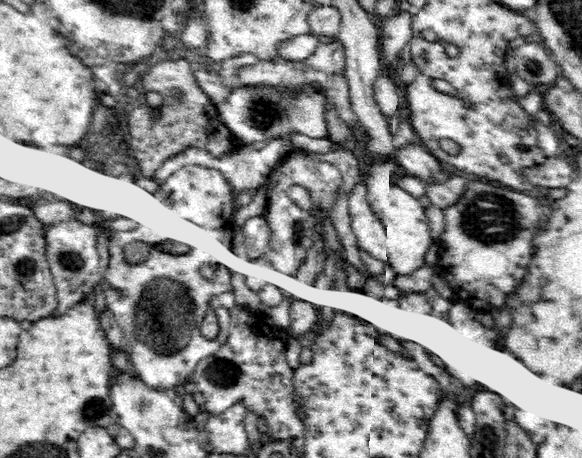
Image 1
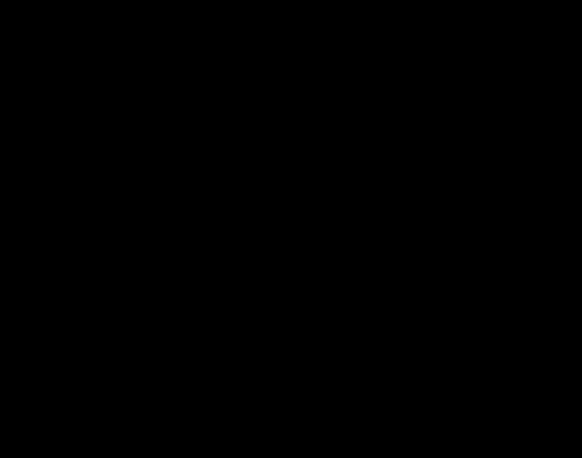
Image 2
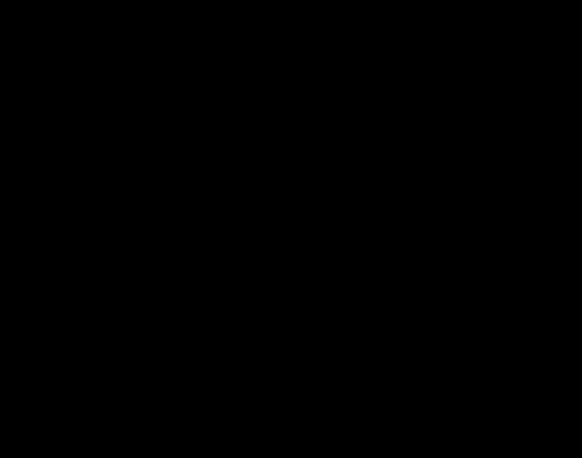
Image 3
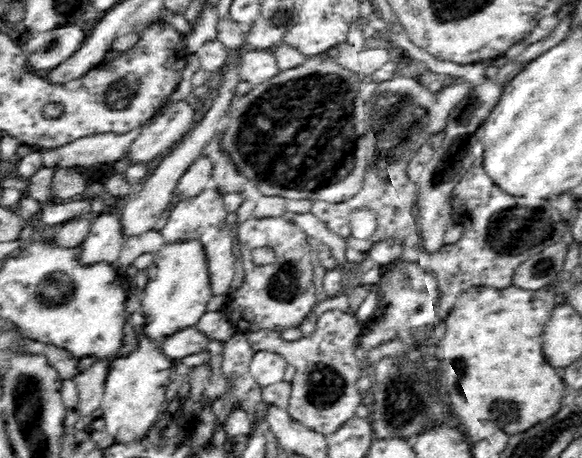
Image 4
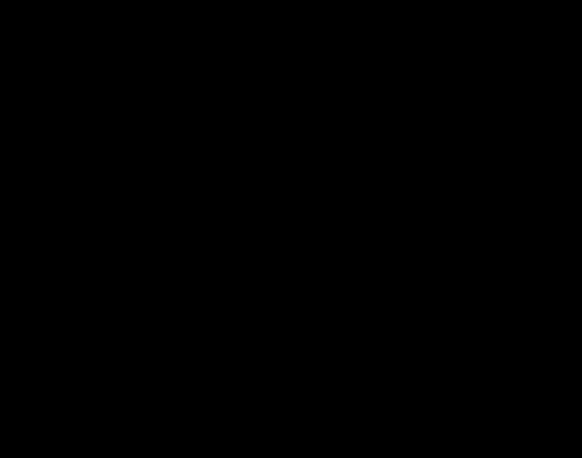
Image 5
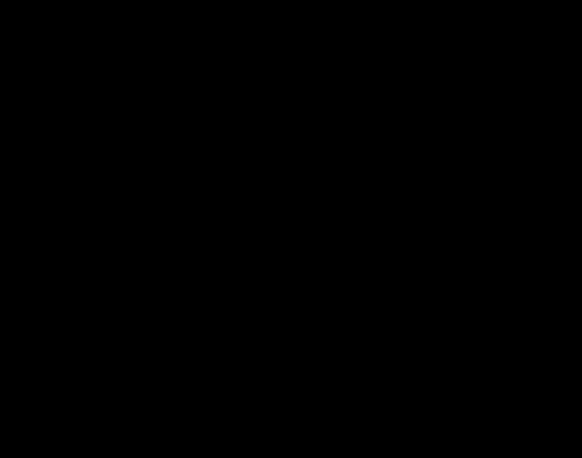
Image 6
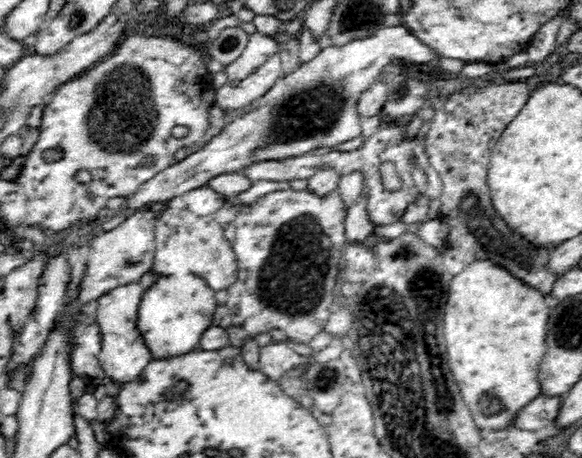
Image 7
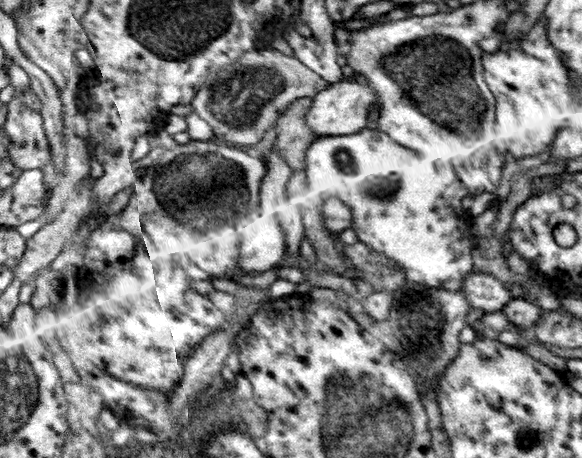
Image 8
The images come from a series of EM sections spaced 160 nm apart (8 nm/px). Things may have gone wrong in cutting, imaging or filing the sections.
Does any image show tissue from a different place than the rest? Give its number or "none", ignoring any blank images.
8

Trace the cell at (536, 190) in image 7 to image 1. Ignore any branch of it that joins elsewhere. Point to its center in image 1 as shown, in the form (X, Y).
(23, 86)

